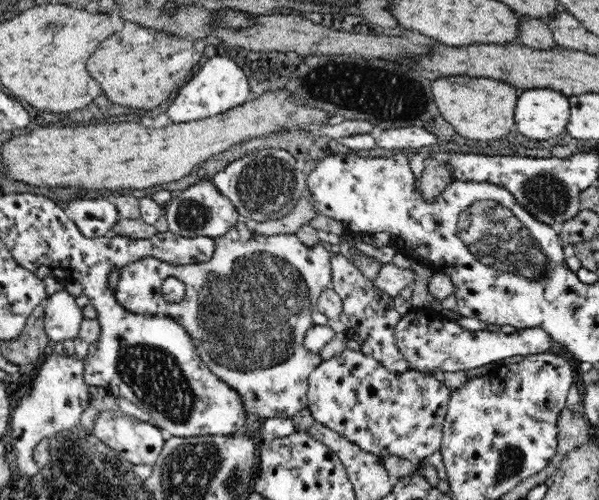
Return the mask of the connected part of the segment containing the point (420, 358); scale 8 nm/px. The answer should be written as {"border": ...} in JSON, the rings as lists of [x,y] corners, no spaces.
{"border":[[[432,308],[410,310],[402,315],[400,322],[394,328],[394,333],[396,333],[398,349],[408,361],[409,368],[423,373],[433,370],[448,372],[471,370],[488,364],[493,365],[497,360],[511,356],[525,357],[548,353],[554,344],[554,339],[540,327],[516,329],[509,334],[501,331],[490,332],[486,329],[475,332],[466,331],[454,320]]]}

